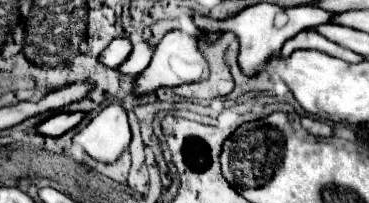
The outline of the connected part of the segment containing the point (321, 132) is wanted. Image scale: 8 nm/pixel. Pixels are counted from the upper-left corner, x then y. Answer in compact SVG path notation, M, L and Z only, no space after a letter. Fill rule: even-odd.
M302 118L300 122L302 122L302 126L304 126L304 128L306 128L310 134L314 134L314 136L322 136L322 138L326 138L326 136L332 136L332 128L330 128L326 122L322 122L322 120Z

